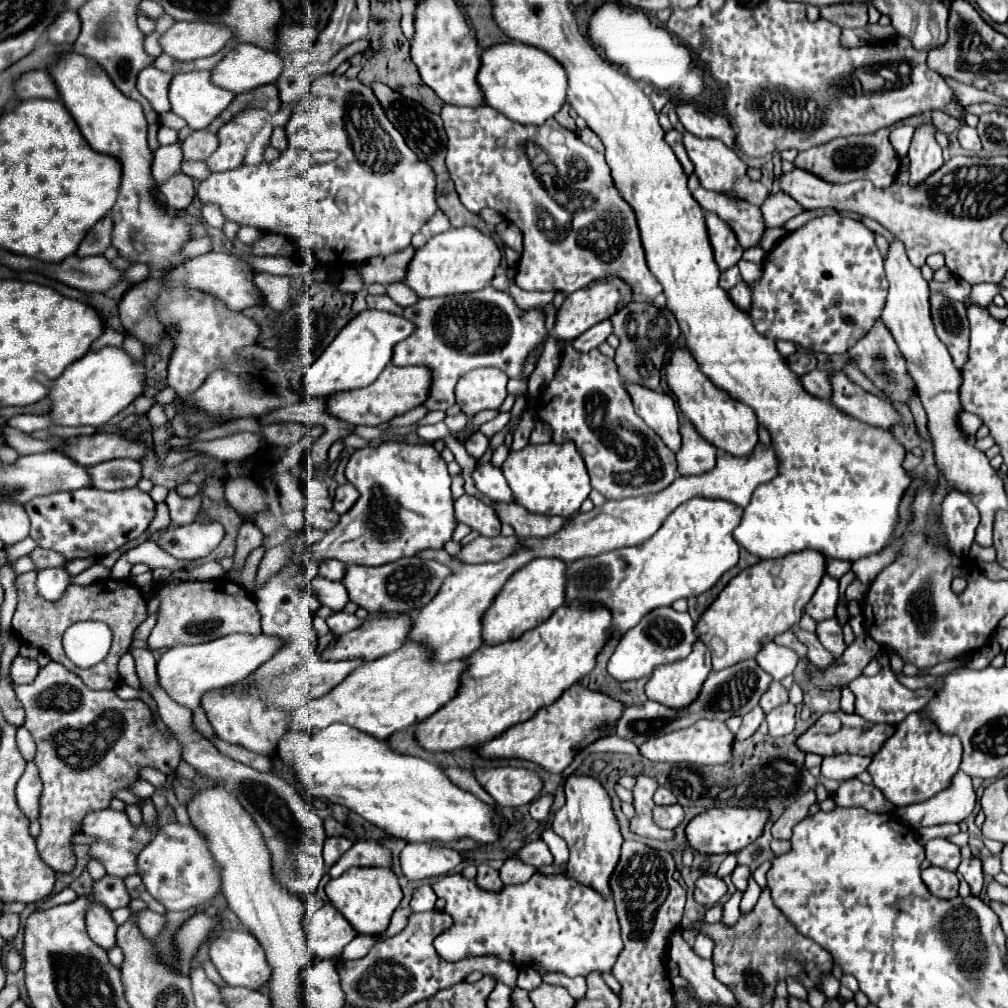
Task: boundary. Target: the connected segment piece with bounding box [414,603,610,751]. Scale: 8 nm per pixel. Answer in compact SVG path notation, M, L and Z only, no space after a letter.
M578 603L560 607L550 621L538 625L536 629L526 631L516 641L506 641L500 645L482 645L466 659L466 671L460 677L460 687L454 699L448 701L446 707L438 709L430 719L424 719L416 725L414 737L418 745L426 751L456 751L466 747L480 747L488 743L490 739L496 739L502 735L508 727L530 719L538 709L550 705L556 701L568 687L578 683L582 677L586 677L594 665L596 655L604 647L606 639L610 637L610 611L604 607L594 609L580 609Z

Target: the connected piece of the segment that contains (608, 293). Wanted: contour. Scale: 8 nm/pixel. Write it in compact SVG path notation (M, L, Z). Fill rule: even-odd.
M610 277L610 279L598 279L594 283L590 283L588 287L584 289L578 289L574 293L570 293L562 307L558 309L558 317L556 317L556 323L554 323L554 329L550 331L550 335L560 341L560 343L570 343L574 341L576 337L580 337L584 331L588 331L592 325L612 317L618 309L622 309L628 301L632 301L632 293L630 293L630 287L618 279L618 277Z

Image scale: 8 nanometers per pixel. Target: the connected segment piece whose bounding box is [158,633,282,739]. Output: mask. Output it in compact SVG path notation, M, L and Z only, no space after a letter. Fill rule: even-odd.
M232 633L230 637L220 637L218 641L202 645L180 645L168 649L158 661L158 683L176 703L192 709L196 730L210 739L215 732L200 706L202 695L210 689L230 687L246 679L254 669L274 657L280 647L282 641L278 641L278 637L266 637L266 633L260 633L258 637L250 637L250 633Z

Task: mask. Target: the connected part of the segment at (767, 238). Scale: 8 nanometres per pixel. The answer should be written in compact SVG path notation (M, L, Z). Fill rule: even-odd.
M772 227L772 229L766 229L766 235L764 235L764 243L762 243L762 249L772 249L788 231L784 227Z

